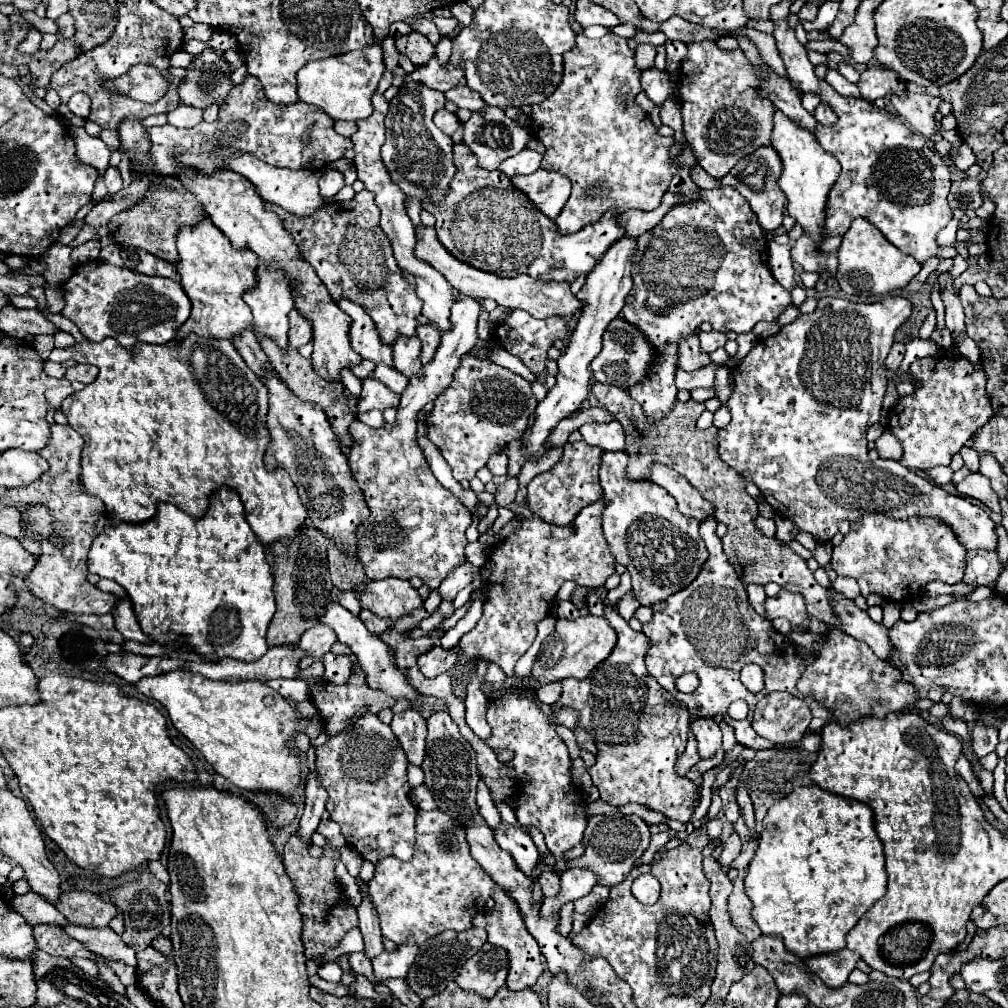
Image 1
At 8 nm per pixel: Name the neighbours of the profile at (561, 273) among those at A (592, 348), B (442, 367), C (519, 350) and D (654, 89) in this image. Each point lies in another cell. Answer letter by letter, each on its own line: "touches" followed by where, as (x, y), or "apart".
A: touches (605, 252)
B: apart
C: apart
D: apart

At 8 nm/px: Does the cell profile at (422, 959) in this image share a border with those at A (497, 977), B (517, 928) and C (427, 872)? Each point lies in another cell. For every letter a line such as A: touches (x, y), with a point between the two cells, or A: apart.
A: touches (468, 959)
B: touches (484, 929)
C: touches (445, 931)

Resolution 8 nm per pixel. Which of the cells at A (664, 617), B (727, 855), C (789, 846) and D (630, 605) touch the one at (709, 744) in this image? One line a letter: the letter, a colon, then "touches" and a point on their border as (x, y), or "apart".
A: touches (702, 715)
B: apart
C: apart
D: apart

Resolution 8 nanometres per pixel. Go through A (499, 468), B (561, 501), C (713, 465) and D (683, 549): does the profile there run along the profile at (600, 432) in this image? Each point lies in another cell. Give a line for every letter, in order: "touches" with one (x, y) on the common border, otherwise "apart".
A: apart
B: touches (593, 445)
C: touches (624, 432)
D: touches (614, 450)

